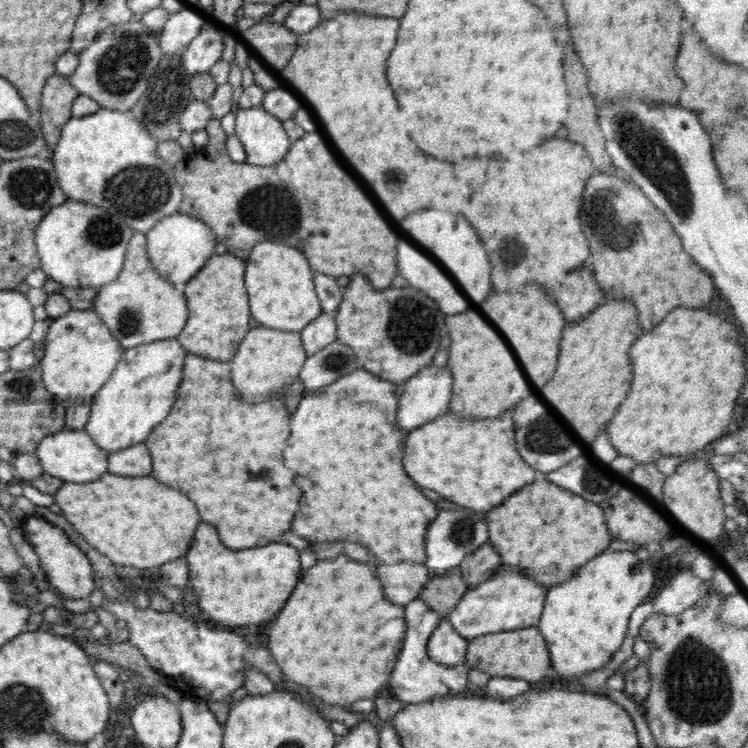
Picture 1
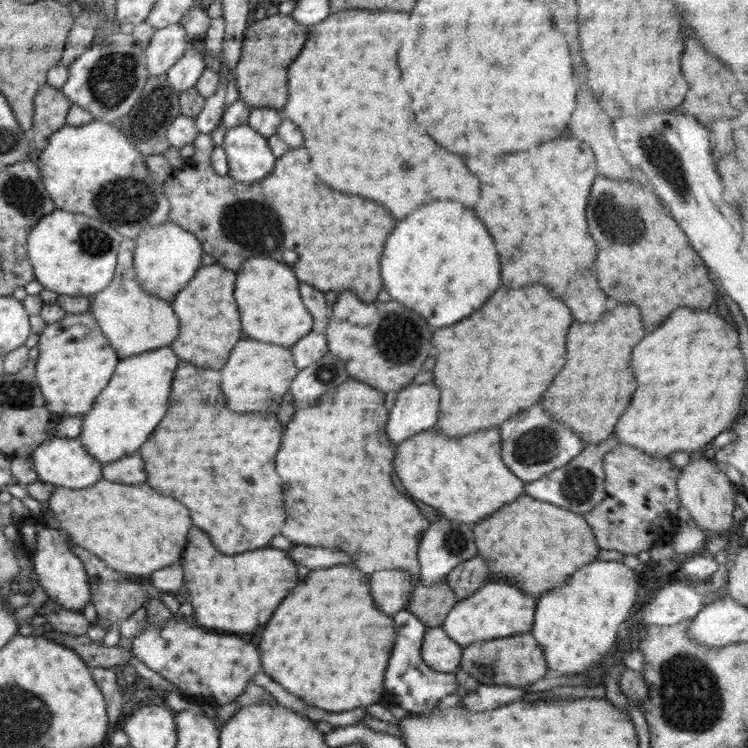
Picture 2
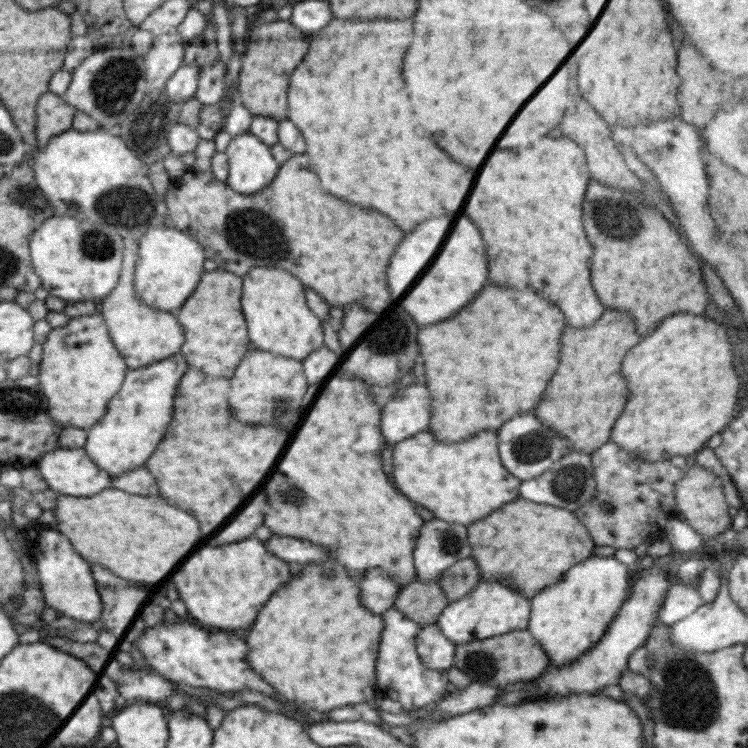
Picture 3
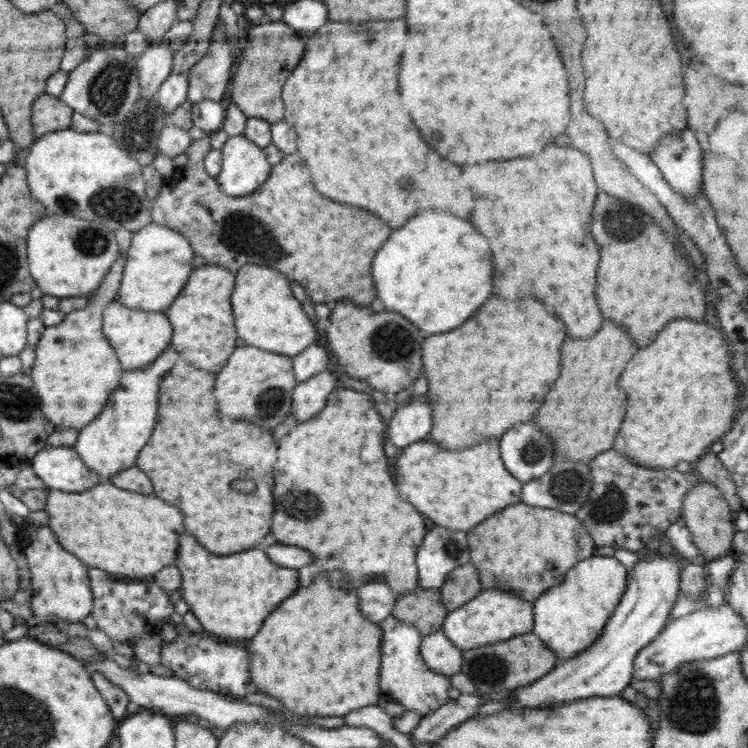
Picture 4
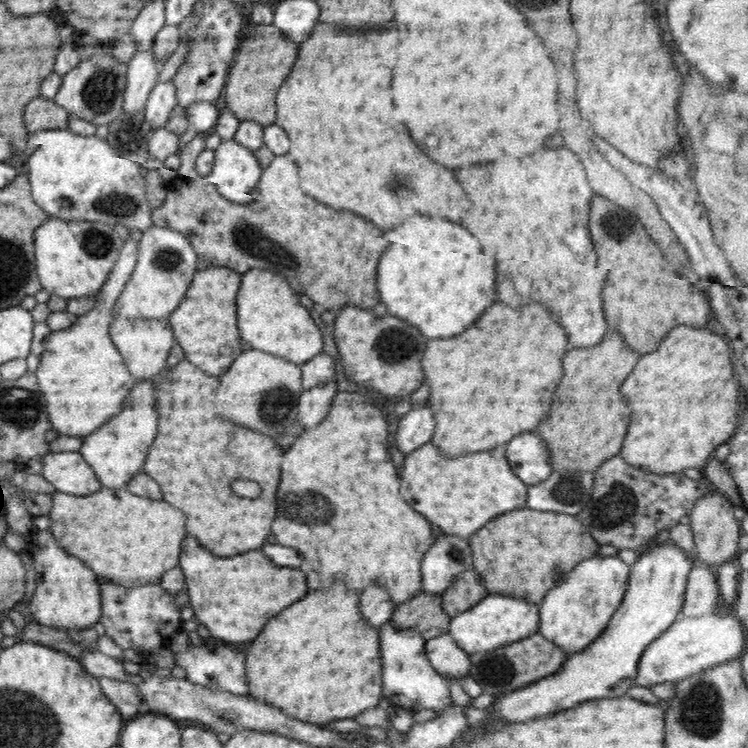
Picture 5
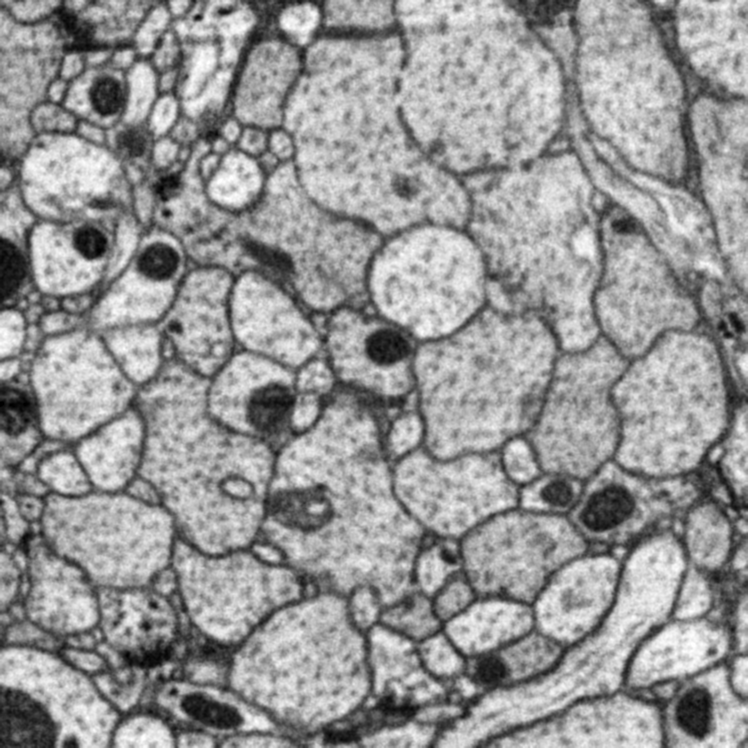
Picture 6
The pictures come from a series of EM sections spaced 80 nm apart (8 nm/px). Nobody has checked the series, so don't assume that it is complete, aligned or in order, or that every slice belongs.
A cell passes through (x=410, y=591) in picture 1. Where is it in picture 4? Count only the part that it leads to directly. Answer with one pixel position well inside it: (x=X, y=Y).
(x=377, y=600)

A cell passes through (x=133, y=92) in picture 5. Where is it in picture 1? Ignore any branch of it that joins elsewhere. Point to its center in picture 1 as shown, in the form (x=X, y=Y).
(x=182, y=28)

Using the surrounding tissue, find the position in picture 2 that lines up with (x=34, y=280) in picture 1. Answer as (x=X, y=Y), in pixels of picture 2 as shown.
(x=28, y=286)

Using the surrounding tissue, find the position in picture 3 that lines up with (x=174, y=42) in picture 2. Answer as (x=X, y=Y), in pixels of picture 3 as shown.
(x=177, y=44)

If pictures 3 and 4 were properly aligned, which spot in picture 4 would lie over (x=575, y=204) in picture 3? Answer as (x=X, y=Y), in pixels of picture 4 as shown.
(x=581, y=209)

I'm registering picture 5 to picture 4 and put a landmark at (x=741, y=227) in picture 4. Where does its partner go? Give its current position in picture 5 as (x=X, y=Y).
(x=735, y=226)

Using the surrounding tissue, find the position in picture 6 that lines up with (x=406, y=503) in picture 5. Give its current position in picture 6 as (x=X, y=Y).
(x=400, y=502)

